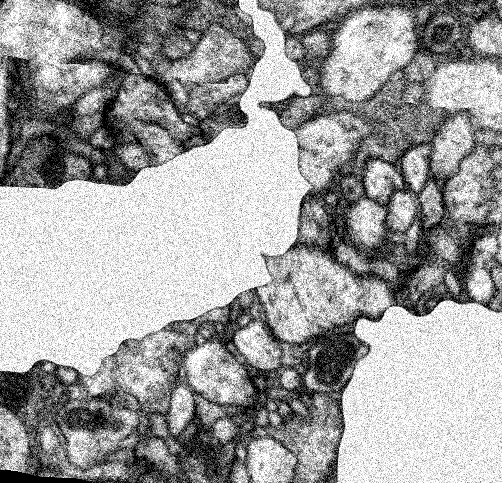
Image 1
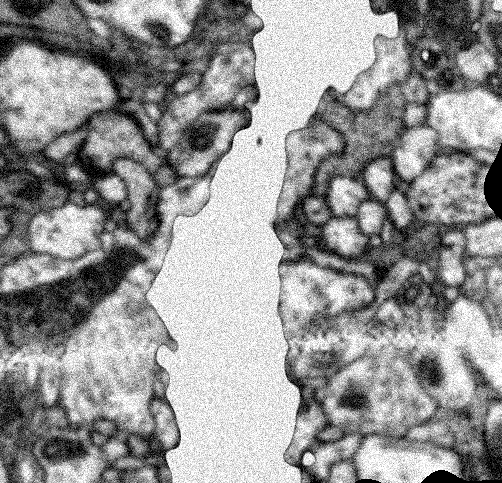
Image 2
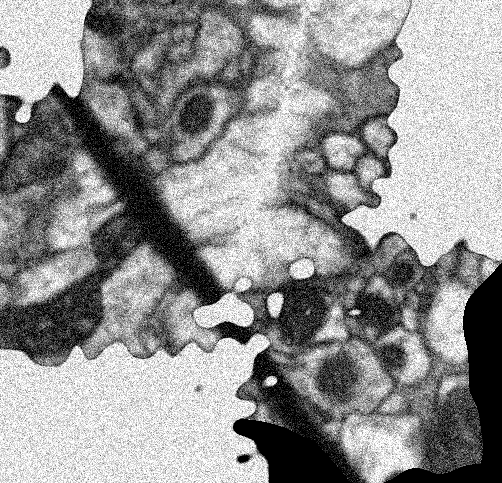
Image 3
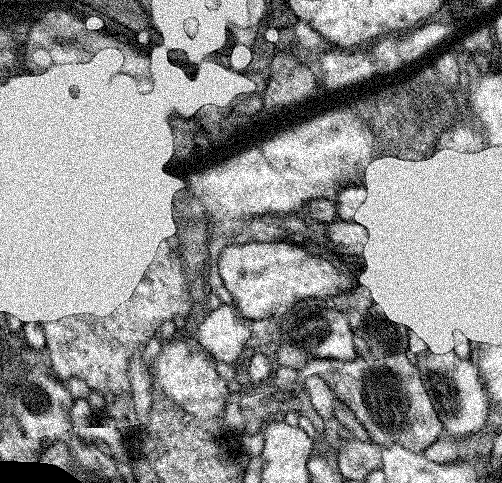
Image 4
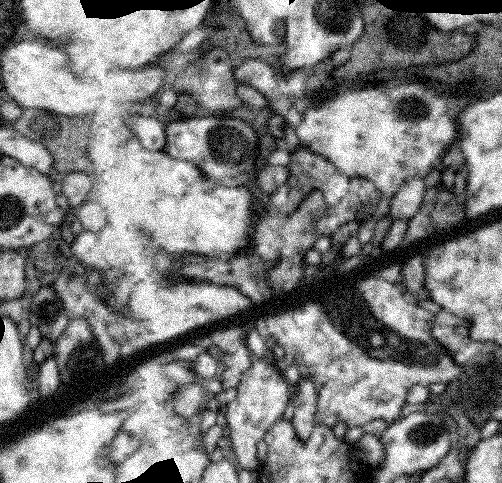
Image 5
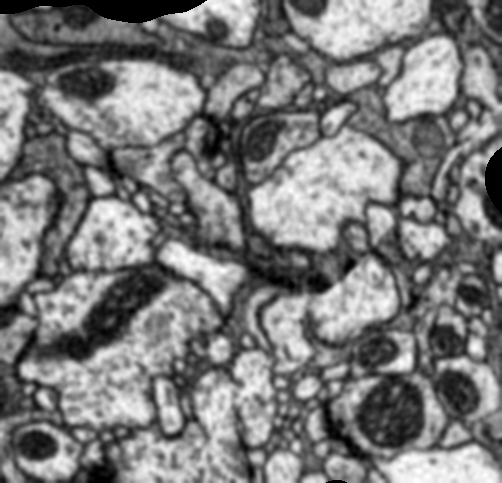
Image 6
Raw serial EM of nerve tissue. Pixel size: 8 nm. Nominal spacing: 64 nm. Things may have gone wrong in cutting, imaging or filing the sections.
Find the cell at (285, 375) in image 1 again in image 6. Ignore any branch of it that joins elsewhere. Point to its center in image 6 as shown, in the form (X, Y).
(309, 387)

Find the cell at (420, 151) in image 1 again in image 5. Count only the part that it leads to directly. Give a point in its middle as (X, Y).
(75, 186)

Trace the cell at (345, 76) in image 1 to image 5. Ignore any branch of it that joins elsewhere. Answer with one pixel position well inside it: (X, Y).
(34, 73)

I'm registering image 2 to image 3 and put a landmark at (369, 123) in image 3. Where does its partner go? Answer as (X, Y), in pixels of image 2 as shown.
(373, 166)

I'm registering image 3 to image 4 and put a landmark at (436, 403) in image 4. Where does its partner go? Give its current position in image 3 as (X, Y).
(386, 366)

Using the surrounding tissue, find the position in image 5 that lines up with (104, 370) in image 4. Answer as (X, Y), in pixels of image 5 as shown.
(342, 409)

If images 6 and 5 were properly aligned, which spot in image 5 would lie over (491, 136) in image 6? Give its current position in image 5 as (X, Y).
(12, 153)

